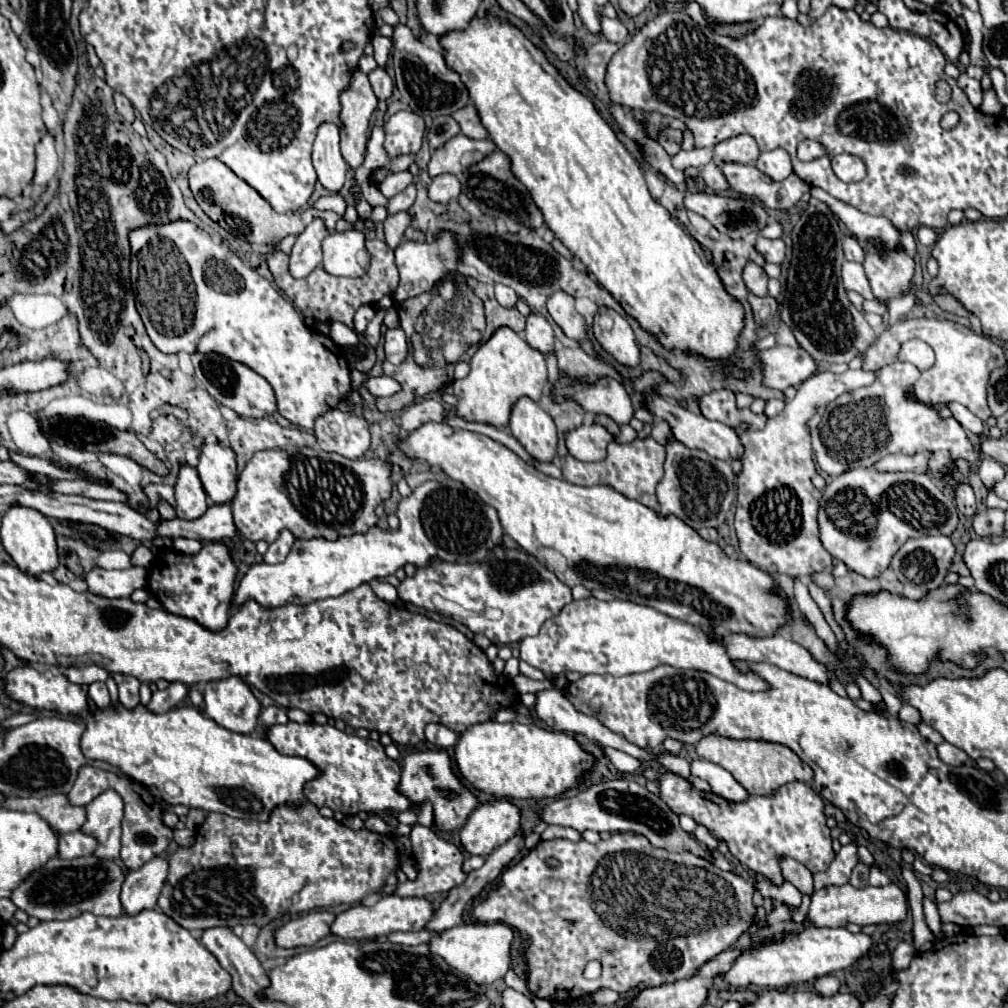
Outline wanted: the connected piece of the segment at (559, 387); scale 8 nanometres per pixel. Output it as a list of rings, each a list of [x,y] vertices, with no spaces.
[[[558,379],[554,387],[556,399],[572,397],[586,411],[604,413],[612,417],[618,425],[626,425],[634,415],[632,401],[626,389],[616,379],[600,379],[594,385],[576,385],[576,387],[570,387],[568,379]]]

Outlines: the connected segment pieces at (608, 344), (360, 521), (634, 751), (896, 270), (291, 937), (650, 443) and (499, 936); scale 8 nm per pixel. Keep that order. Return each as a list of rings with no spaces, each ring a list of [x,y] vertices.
[[[600,307],[600,313],[594,317],[594,337],[596,341],[602,345],[602,349],[606,353],[610,353],[620,365],[626,365],[626,367],[636,367],[638,361],[640,361],[640,349],[638,349],[638,343],[634,341],[634,333],[628,325],[628,321],[620,315],[616,315],[614,311],[610,309],[604,309]]]
[[[296,447],[296,449],[290,449],[290,451],[258,451],[244,467],[244,471],[238,475],[238,497],[232,501],[232,515],[234,515],[234,523],[238,527],[238,531],[250,539],[250,541],[266,541],[266,543],[272,543],[276,541],[276,537],[280,535],[280,531],[288,529],[294,539],[314,539],[314,537],[322,537],[322,539],[328,539],[328,541],[336,541],[338,537],[346,537],[346,535],[354,535],[354,533],[366,533],[370,527],[374,527],[378,523],[378,517],[374,515],[376,507],[382,505],[390,493],[392,493],[392,465],[388,461],[382,461],[382,459],[348,459],[348,457],[342,457],[338,453],[328,453],[328,451],[322,451],[322,449],[312,449],[312,447]]]
[[[544,689],[536,693],[536,705],[534,711],[538,719],[542,719],[548,727],[556,731],[566,731],[566,733],[582,733],[592,741],[598,741],[604,747],[614,747],[620,749],[640,761],[648,759],[648,753],[642,751],[640,747],[624,741],[620,735],[612,733],[600,721],[596,721],[590,715],[578,713],[574,705],[558,691],[558,689]]]
[[[896,249],[896,253],[866,253],[864,271],[876,299],[886,303],[908,291],[914,261],[902,249]]]
[[[328,911],[318,913],[304,913],[298,919],[290,919],[282,927],[274,931],[274,943],[276,947],[304,947],[314,945],[318,939],[330,933],[330,925],[334,921],[334,915]]]
[[[652,437],[648,439],[634,439],[632,443],[626,445],[618,445],[616,441],[612,441],[608,445],[608,457],[598,461],[598,463],[584,463],[574,459],[572,455],[566,455],[564,459],[560,459],[562,463],[562,475],[566,481],[576,483],[576,485],[608,485],[614,491],[622,493],[628,499],[640,501],[646,507],[656,511],[656,485],[660,483],[662,475],[664,475],[664,457],[666,451],[660,443],[656,443]]]
[[[496,921],[496,923],[470,923],[470,925],[458,925],[448,931],[438,933],[430,939],[428,949],[432,955],[442,957],[450,967],[458,969],[466,977],[470,977],[478,985],[488,985],[506,975],[510,969],[510,945],[514,941],[514,931]]]

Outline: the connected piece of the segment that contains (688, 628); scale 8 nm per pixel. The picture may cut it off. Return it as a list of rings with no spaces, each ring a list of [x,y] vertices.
[[[590,597],[568,603],[556,617],[542,625],[536,637],[524,637],[520,641],[520,659],[548,675],[564,675],[568,671],[576,671],[580,675],[630,675],[646,673],[658,665],[668,663],[678,669],[698,669],[712,673],[728,683],[738,685],[740,689],[766,689],[766,681],[754,673],[740,673],[732,665],[732,659],[724,653],[720,641],[710,641],[700,627],[672,619],[652,607],[618,599],[600,601]]]

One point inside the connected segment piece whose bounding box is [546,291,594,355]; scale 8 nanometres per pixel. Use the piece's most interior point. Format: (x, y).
(560, 305)

